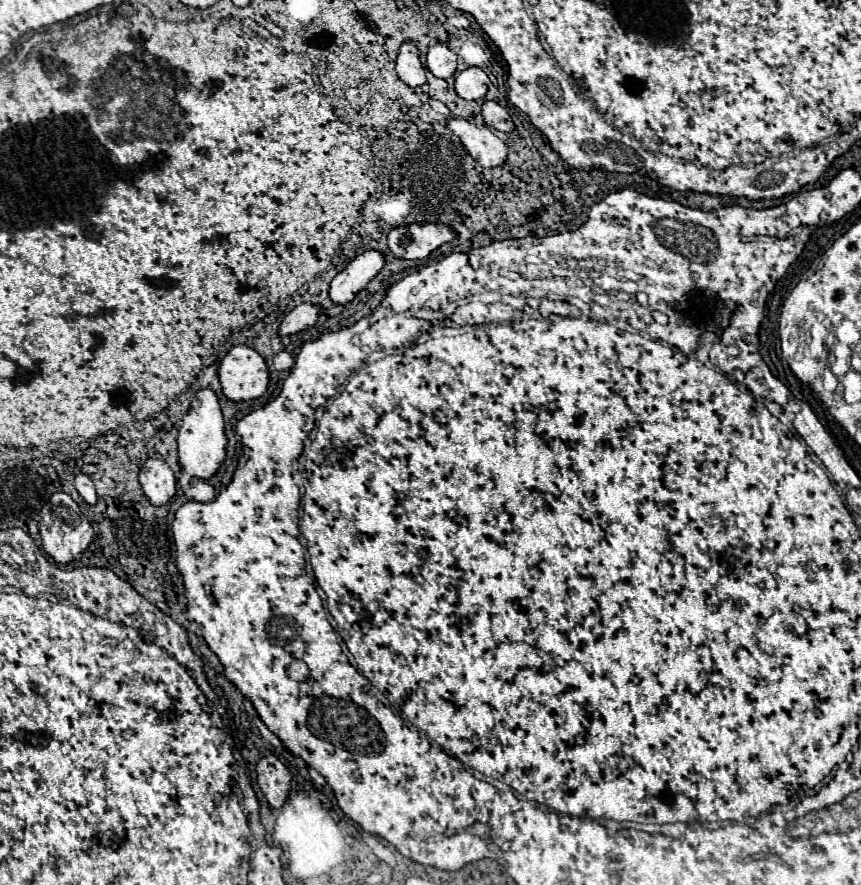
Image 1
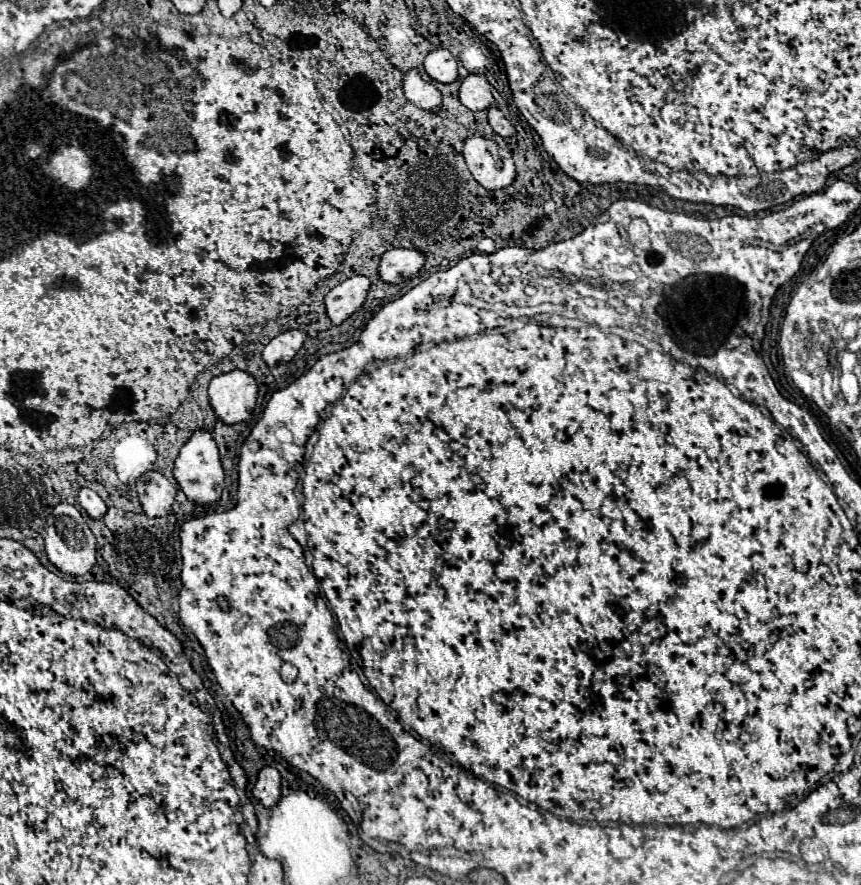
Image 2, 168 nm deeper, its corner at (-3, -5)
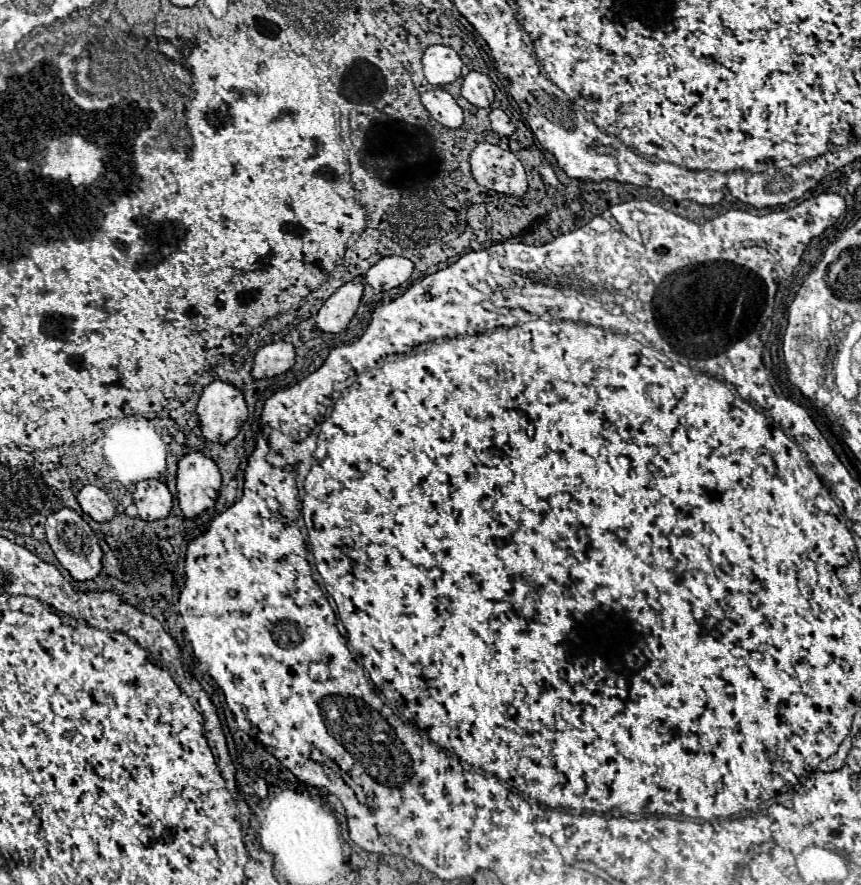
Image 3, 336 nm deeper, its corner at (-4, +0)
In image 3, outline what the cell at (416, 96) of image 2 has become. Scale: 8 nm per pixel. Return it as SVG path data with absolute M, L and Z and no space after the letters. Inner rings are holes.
M434 88L426 94L420 96L424 108L446 128L452 128L452 130L458 130L462 128L462 122L464 122L464 114L462 114L462 108L456 104L456 100L442 88Z

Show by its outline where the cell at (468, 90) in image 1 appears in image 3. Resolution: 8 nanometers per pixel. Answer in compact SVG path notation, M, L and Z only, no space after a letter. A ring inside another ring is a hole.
M470 72L464 76L462 96L476 108L488 108L494 102L492 80L482 72Z

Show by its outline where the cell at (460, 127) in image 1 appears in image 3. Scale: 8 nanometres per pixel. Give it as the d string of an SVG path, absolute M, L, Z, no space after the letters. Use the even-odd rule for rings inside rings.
M482 142L472 150L470 164L474 180L488 190L506 196L522 196L528 190L524 166L510 150L502 150L496 144Z

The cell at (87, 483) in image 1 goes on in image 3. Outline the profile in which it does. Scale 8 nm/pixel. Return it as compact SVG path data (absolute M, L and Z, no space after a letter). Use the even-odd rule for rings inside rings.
M84 486L78 492L78 502L82 510L96 522L108 522L116 516L116 508L110 498L96 486Z

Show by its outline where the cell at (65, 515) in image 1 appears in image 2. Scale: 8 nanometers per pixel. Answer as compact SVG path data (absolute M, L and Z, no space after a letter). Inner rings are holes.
M59 503L53 513L47 519L45 527L45 551L49 561L67 575L83 575L87 573L95 563L95 535L91 533L89 525L85 523L83 515L75 505Z

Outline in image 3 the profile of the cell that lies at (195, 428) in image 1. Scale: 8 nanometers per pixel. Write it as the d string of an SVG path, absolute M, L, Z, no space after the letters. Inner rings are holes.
M190 452L178 462L178 472L176 472L176 486L178 486L178 506L186 518L196 518L200 516L206 508L216 504L218 490L220 490L220 470L214 464L214 460L208 460L200 452Z

